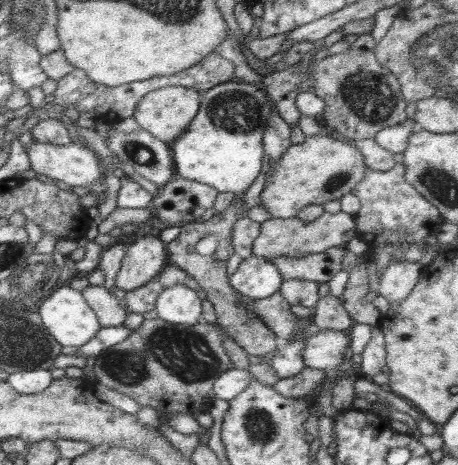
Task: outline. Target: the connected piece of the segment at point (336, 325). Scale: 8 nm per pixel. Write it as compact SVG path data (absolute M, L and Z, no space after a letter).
M331 293L320 297L314 309L311 320L319 329L330 329L337 332L349 332L352 329L353 320L343 309L341 301Z

